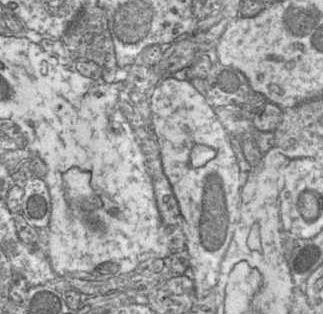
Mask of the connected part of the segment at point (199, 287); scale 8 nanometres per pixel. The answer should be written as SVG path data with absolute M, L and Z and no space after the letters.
M185 73L166 76L151 91L150 126L157 138L164 174L172 187L184 223L186 250L194 274L196 298L216 289L220 265L239 220L241 200L240 168L229 133L215 114L214 107L185 79Z

